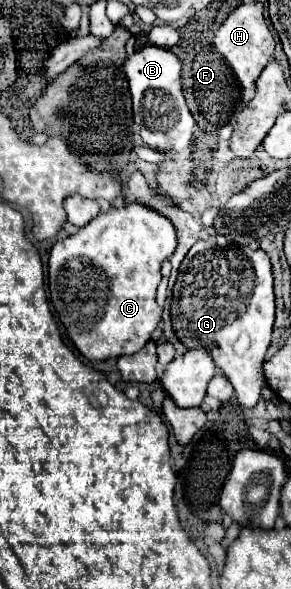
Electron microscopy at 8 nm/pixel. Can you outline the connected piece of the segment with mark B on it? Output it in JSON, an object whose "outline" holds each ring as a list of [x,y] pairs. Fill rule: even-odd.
{"outline":[[[146,46],[138,50],[136,54],[128,56],[124,60],[124,74],[130,80],[130,94],[134,102],[134,122],[140,128],[140,136],[144,144],[150,148],[166,148],[166,136],[168,144],[176,144],[176,152],[186,152],[194,140],[196,120],[190,114],[182,84],[180,84],[180,60],[174,52],[158,46]]]}

